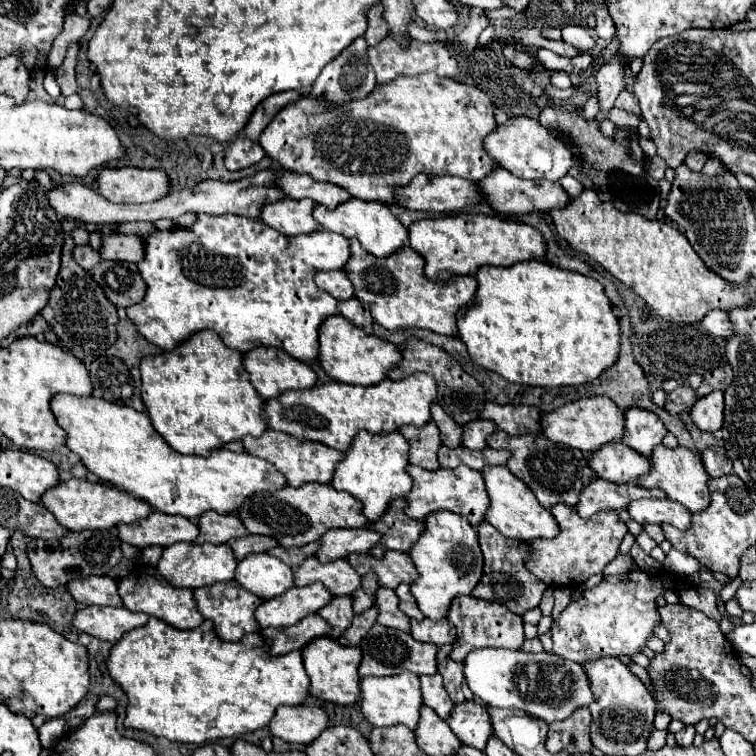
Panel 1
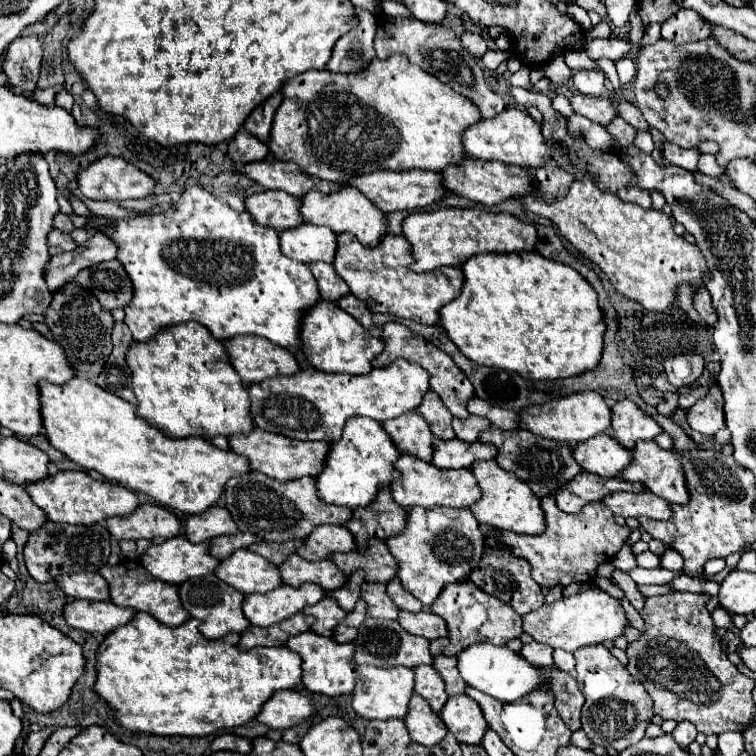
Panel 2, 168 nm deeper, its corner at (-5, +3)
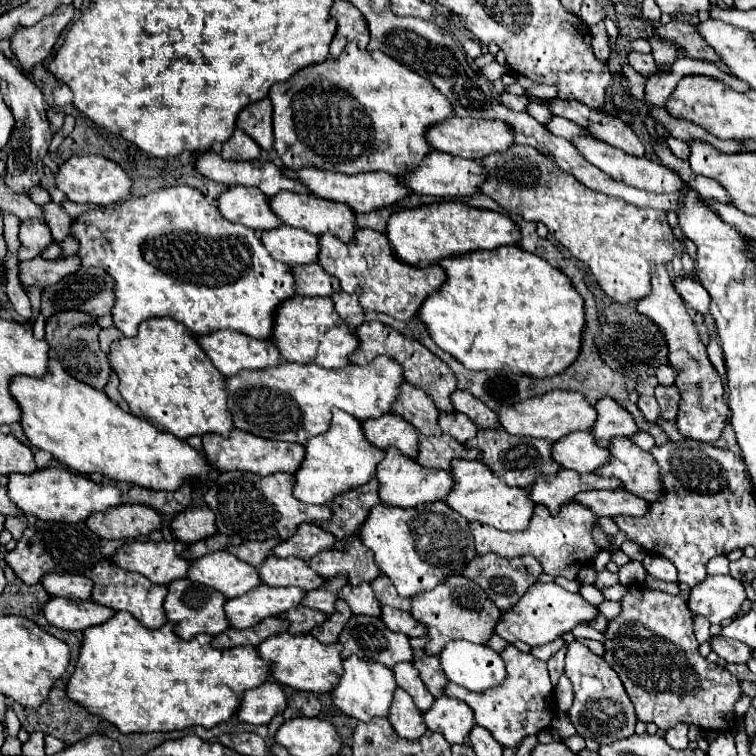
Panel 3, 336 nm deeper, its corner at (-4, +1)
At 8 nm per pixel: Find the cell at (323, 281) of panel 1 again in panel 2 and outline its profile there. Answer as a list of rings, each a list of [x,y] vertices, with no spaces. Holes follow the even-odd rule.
[[[312,262],[310,270],[318,282],[318,290],[320,290],[320,298],[324,300],[340,300],[342,296],[350,294],[350,288],[346,288],[346,282],[342,282],[342,278],[334,272],[332,264],[326,262]]]

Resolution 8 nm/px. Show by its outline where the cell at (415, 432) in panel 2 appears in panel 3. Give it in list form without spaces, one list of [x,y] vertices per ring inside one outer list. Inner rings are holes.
[[[385,414],[385,418],[363,422],[363,432],[371,444],[383,450],[395,446],[409,458],[417,458],[419,454],[419,432],[399,414]]]

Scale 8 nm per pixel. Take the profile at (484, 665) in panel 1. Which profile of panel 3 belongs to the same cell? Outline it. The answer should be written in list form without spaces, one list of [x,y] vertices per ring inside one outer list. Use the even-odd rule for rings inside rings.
[[[465,640],[449,642],[441,652],[441,668],[449,682],[455,682],[471,692],[497,688],[505,682],[507,670],[501,656],[485,644]]]

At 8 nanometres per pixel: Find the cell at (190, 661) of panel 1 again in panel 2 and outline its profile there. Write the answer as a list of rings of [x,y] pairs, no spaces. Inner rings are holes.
[[[136,612],[128,624],[112,630],[112,634],[108,634],[98,646],[98,678],[94,692],[106,700],[106,704],[114,710],[116,720],[130,732],[150,732],[160,736],[206,736],[220,728],[242,726],[260,712],[262,704],[276,690],[296,688],[300,684],[302,662],[286,646],[252,648],[250,652],[242,652],[236,642],[238,633],[230,633],[220,640],[202,638],[198,632],[198,620],[194,618],[170,628],[146,612]]]

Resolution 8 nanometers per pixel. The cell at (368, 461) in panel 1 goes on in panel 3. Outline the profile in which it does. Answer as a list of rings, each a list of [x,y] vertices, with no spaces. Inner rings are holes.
[[[333,410],[329,432],[305,442],[305,462],[297,470],[297,488],[293,488],[293,494],[305,504],[331,504],[339,494],[367,484],[383,458],[385,450],[365,438],[363,424],[357,418],[343,410]]]

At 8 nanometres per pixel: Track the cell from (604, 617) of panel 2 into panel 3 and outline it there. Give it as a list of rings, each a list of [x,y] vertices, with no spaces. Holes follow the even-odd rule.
[[[537,584],[531,586],[529,592],[525,594],[525,598],[521,598],[521,602],[517,602],[517,606],[513,606],[513,610],[505,612],[501,622],[497,624],[497,634],[501,638],[505,638],[509,644],[513,644],[515,640],[521,640],[529,646],[539,646],[539,644],[549,644],[553,640],[557,640],[559,636],[571,632],[575,626],[583,624],[583,622],[593,622],[595,616],[599,614],[597,606],[589,604],[581,594],[571,594],[565,592],[561,586],[557,584]]]

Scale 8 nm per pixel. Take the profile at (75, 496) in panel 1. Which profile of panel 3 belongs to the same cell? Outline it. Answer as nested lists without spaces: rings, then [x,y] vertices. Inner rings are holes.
[[[45,468],[37,470],[31,476],[29,474],[11,474],[9,482],[9,498],[29,516],[47,520],[47,522],[85,522],[89,514],[105,512],[109,508],[115,508],[121,502],[121,490],[113,484],[95,484],[87,476],[81,476],[77,472],[65,470],[65,468]]]

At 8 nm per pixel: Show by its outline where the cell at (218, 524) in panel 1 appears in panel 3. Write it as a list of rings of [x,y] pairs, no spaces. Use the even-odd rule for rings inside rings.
[[[189,508],[175,516],[175,520],[171,522],[171,532],[177,540],[185,544],[195,544],[217,534],[215,514],[209,508]]]

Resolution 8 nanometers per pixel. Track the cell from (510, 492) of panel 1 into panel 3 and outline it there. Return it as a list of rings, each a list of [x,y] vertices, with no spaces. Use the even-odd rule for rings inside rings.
[[[457,460],[453,462],[451,474],[453,474],[455,486],[445,502],[463,518],[467,518],[469,522],[481,522],[481,524],[493,526],[497,530],[507,530],[507,532],[525,530],[525,526],[529,526],[535,504],[527,490],[507,486],[505,482],[501,482],[501,478],[493,476],[491,470],[481,460],[473,460],[473,462]]]

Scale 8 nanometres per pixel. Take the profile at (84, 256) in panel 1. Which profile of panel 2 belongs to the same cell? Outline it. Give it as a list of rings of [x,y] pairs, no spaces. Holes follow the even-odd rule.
[[[52,230],[48,234],[48,248],[50,248],[50,254],[62,254],[66,250],[72,250],[76,248],[78,244],[70,238],[70,234],[64,234],[62,230]]]

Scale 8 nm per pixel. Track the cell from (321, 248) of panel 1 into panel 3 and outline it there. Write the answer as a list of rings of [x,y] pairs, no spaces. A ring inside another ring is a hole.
[[[281,226],[263,232],[261,242],[275,260],[289,266],[311,264],[319,260],[319,236],[293,226]]]

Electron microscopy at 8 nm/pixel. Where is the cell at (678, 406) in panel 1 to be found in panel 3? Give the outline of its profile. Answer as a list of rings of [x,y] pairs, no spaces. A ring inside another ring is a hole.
[[[641,396],[637,406],[639,406],[639,410],[643,412],[643,416],[649,422],[657,422],[657,418],[659,418],[659,404],[657,404],[655,396]]]

